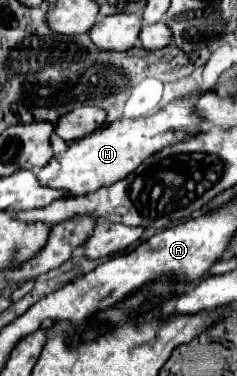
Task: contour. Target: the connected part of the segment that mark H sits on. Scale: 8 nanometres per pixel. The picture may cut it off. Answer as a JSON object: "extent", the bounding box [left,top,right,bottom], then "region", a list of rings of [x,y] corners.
{"extent":[36,90,202,196],"region":[[[202,90],[190,94],[182,100],[176,100],[172,104],[168,104],[164,110],[160,110],[158,114],[148,116],[148,118],[114,120],[106,128],[80,138],[68,150],[52,156],[52,162],[48,162],[48,166],[44,166],[44,170],[36,172],[36,178],[40,180],[42,186],[62,190],[70,196],[88,194],[102,186],[110,186],[118,180],[124,180],[132,170],[136,170],[136,166],[140,166],[144,162],[144,158],[148,158],[150,154],[156,154],[164,146],[186,140],[188,132],[198,130],[200,118],[196,116],[196,106],[190,104],[188,100],[192,96],[198,98],[200,94],[202,94]]]}

